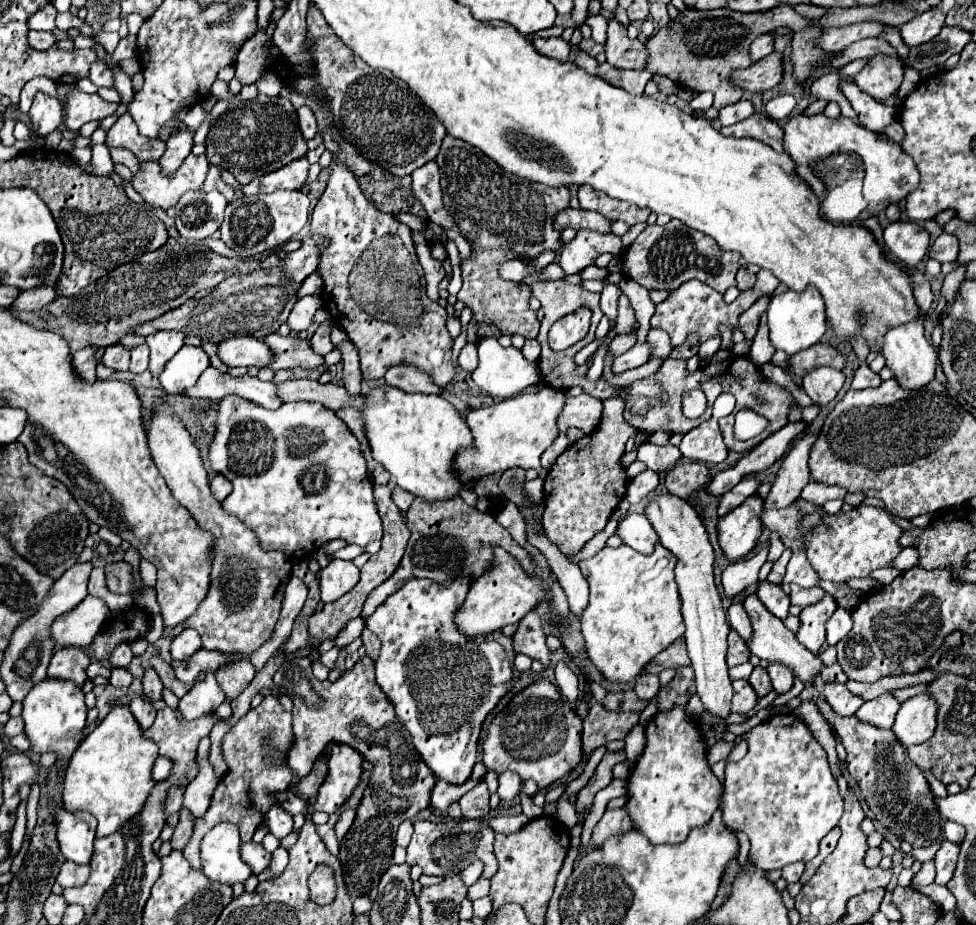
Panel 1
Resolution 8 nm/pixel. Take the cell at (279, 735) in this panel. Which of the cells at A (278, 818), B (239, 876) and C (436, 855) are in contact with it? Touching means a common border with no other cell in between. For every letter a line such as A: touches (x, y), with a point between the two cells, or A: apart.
A: touches (267, 812)
B: touches (210, 830)
C: apart

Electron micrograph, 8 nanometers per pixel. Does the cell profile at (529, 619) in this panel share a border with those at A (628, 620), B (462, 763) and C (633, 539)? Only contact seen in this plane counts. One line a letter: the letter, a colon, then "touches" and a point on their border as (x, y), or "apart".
A: apart
B: touches (512, 645)
C: apart

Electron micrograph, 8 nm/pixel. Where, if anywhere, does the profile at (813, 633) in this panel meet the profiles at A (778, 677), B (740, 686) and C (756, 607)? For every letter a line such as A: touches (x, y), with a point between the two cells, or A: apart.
A: apart
B: apart
C: touches (803, 645)

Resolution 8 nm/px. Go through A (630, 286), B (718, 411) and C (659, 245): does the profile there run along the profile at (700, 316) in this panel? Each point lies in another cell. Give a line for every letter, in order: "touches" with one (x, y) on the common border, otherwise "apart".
A: touches (651, 317)
B: apart
C: touches (701, 282)

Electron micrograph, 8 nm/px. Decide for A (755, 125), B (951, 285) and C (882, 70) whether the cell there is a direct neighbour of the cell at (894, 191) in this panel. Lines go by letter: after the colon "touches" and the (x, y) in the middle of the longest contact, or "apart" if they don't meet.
A: touches (782, 137)
B: apart
C: touches (867, 93)

